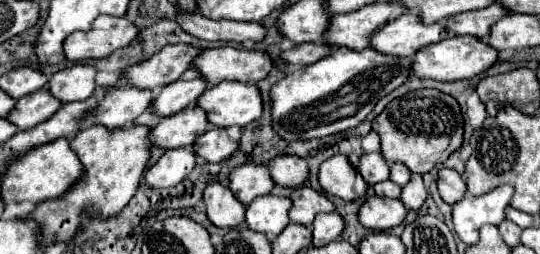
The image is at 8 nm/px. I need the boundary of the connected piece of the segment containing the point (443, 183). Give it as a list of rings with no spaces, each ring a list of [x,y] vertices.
[[[442,167],[442,169],[438,171],[438,181],[436,181],[436,185],[438,185],[440,197],[442,197],[448,205],[454,205],[454,203],[460,201],[460,199],[464,197],[464,193],[466,193],[466,183],[464,183],[462,175],[456,173],[454,169]]]

